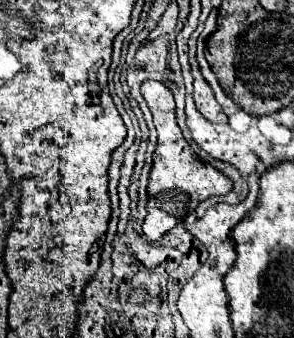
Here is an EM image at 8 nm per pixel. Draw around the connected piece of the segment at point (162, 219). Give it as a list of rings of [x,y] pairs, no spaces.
[[[145,81],[141,85],[141,93],[153,113],[153,121],[159,133],[159,143],[153,155],[153,169],[151,169],[149,187],[147,187],[149,213],[143,223],[143,233],[149,239],[161,239],[169,229],[173,229],[187,215],[191,215],[203,199],[229,193],[233,189],[233,181],[227,175],[223,175],[219,169],[215,169],[211,163],[203,161],[185,141],[179,125],[175,123],[173,93],[163,83]]]

